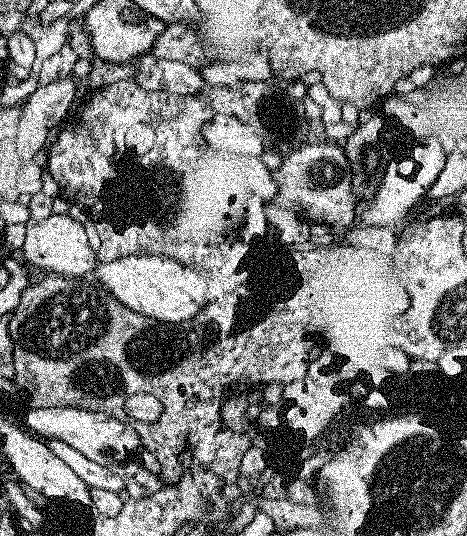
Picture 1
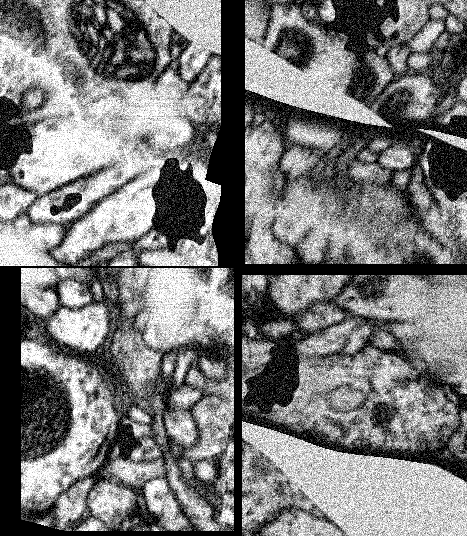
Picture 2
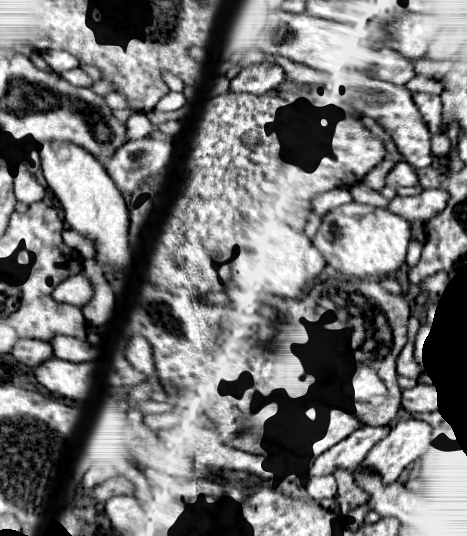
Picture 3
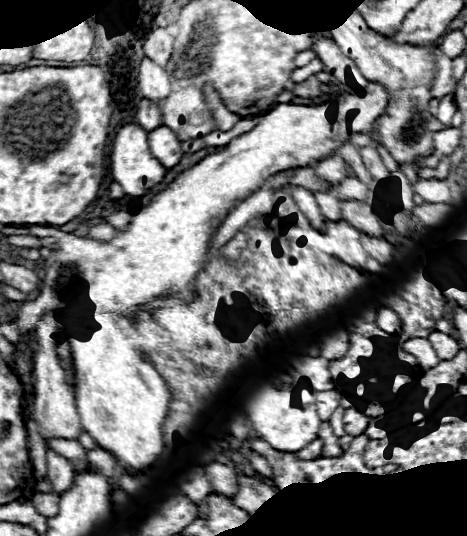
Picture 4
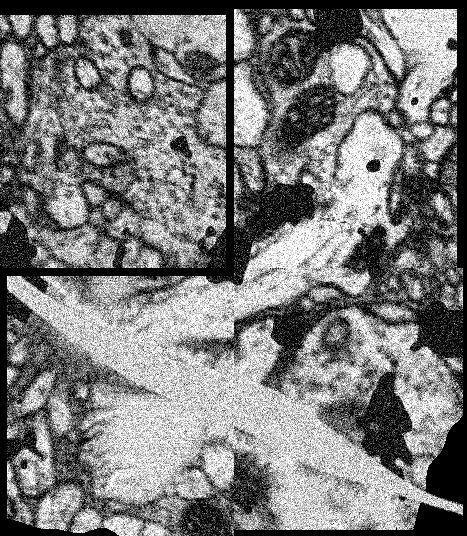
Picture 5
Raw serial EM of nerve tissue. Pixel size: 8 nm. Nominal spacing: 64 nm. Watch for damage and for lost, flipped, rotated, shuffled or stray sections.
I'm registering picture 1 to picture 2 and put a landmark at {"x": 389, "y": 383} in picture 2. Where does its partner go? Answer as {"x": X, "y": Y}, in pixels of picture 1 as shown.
{"x": 108, "y": 125}

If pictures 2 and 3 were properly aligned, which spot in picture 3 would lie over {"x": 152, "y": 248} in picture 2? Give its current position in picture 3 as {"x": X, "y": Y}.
{"x": 398, "y": 499}

